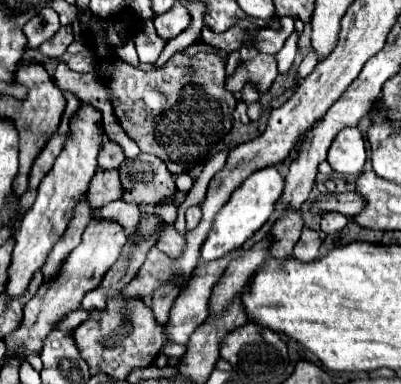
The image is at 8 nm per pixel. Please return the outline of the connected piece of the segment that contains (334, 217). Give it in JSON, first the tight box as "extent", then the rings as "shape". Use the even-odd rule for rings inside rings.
{"extent":[321,212,347,234],"shape":[[[329,212],[329,214],[323,214],[321,216],[321,230],[325,234],[335,234],[335,232],[341,232],[347,224],[347,216],[343,214],[337,214],[337,212]]]}

